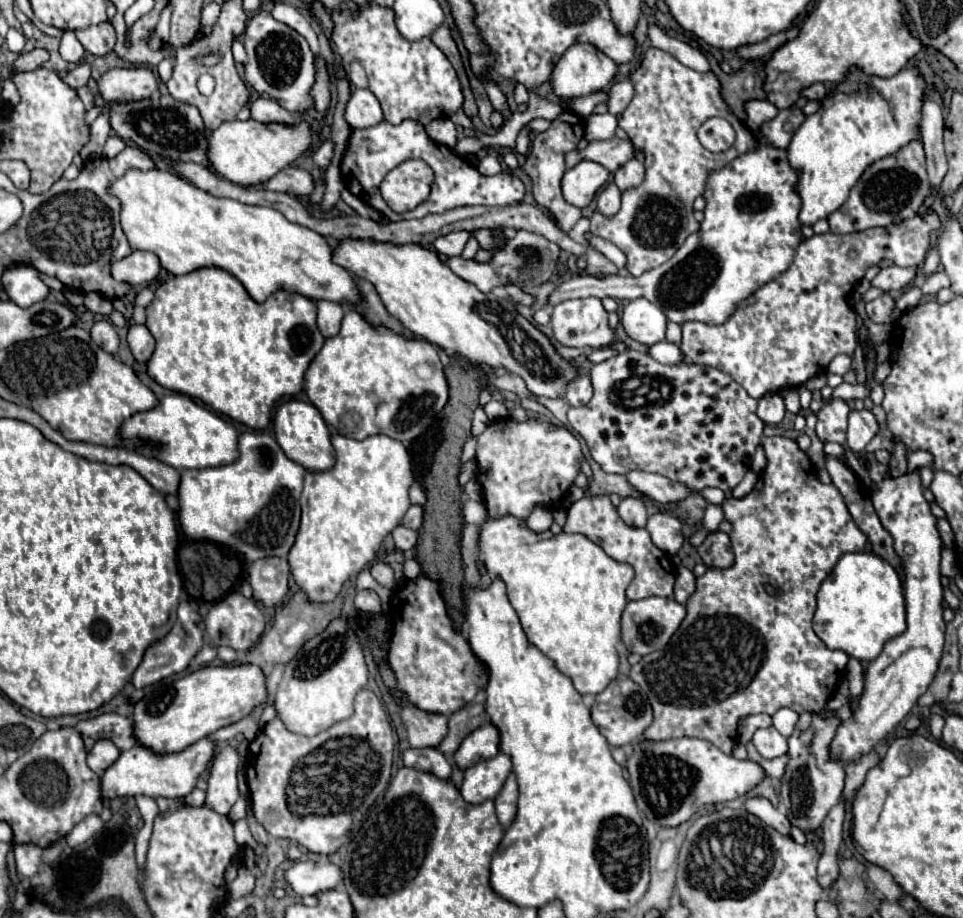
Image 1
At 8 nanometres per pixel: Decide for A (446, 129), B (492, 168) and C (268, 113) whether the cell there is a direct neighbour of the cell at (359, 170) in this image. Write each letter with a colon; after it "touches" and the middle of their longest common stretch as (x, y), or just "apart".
A: touches (435, 140)
B: touches (486, 174)
C: apart

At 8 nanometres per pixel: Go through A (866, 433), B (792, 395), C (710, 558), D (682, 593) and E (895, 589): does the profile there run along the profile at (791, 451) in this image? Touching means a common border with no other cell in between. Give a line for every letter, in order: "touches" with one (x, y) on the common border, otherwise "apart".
A: apart
B: apart
C: touches (733, 556)
D: touches (693, 591)
E: touches (816, 605)

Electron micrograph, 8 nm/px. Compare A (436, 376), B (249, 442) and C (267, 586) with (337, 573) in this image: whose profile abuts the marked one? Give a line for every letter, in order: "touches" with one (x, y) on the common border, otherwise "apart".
A: touches (368, 436)
B: touches (300, 514)
C: touches (289, 568)

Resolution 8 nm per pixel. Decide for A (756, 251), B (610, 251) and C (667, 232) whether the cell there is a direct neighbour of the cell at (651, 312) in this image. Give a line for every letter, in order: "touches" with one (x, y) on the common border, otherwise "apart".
A: touches (653, 304)
B: apart
C: apart

